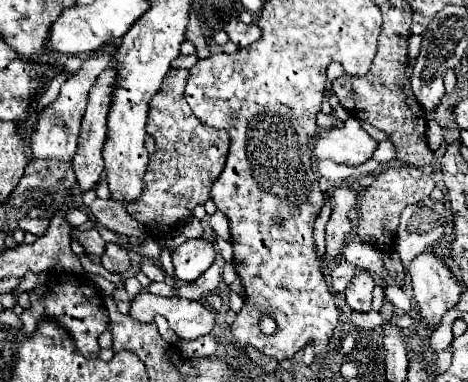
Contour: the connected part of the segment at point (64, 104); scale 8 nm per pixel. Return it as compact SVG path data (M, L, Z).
M107 44L101 48L97 54L89 56L81 68L61 86L61 92L55 102L43 108L43 112L37 118L37 126L31 134L31 152L33 158L59 158L59 160L71 160L75 150L77 150L77 134L79 134L79 124L85 114L85 106L89 100L89 90L95 84L97 76L113 62L115 56L115 46Z

